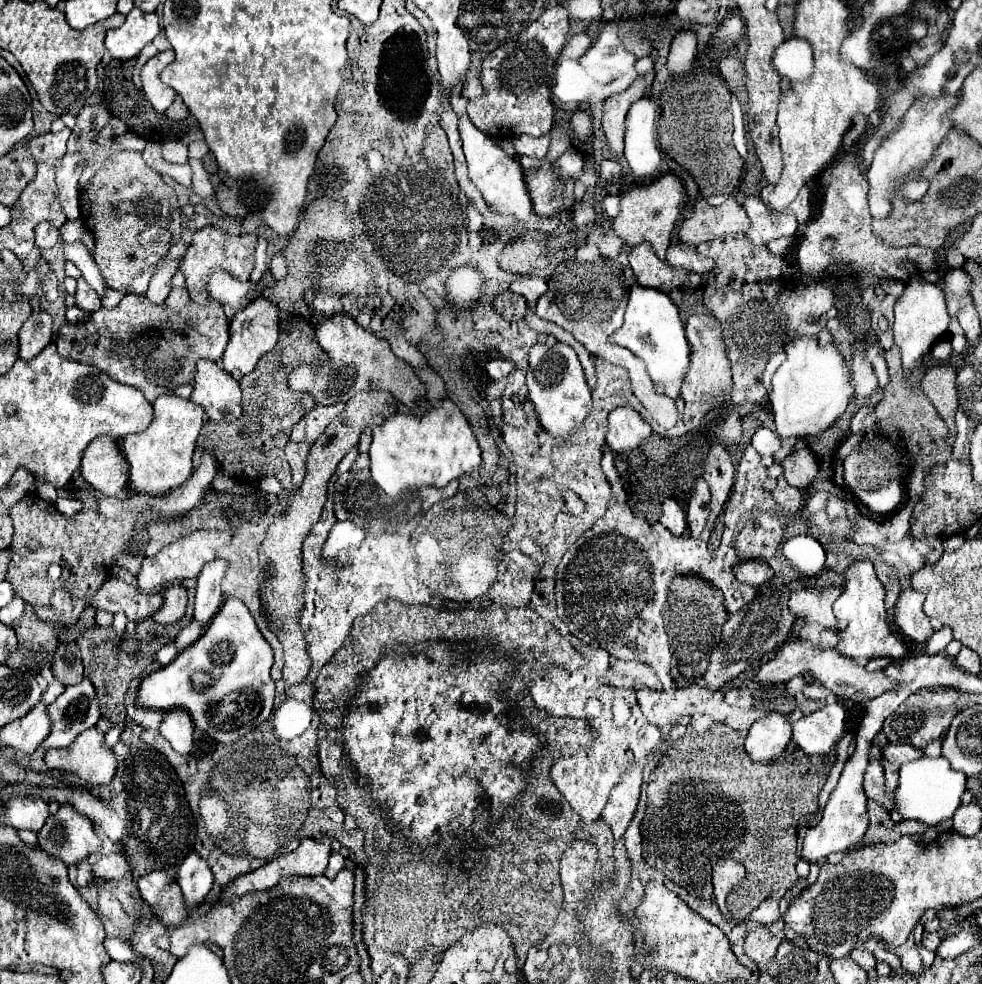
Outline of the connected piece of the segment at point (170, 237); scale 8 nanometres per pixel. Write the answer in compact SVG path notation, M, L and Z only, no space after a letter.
M99 145L96 176L84 186L82 194L82 220L96 240L94 260L106 284L120 290L124 296L128 293L146 296L149 282L158 272L158 266L166 258L181 260L192 243L196 230L191 234L180 234L179 201L189 199L189 189L173 178L169 186L169 182L165 182L156 170L142 160L140 152L122 150L114 154L112 145Z

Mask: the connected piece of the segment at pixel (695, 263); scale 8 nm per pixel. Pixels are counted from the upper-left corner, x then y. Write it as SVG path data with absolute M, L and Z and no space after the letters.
M670 246L666 252L666 262L670 266L680 266L680 268L686 268L688 272L698 272L698 274L706 274L714 266L710 258L700 256L696 250L682 248L682 246Z

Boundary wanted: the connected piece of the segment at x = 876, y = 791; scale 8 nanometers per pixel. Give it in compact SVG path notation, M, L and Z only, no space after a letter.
M870 762L868 764L868 770L866 770L866 776L864 776L864 792L868 798L876 800L880 806L884 806L888 812L892 810L894 806L894 800L892 796L888 794L886 790L886 776L884 776L884 768L880 762Z

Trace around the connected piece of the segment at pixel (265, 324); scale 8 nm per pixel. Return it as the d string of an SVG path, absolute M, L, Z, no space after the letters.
M256 298L254 302L250 302L244 310L240 310L232 322L230 322L230 342L226 346L226 352L222 356L222 364L224 370L234 376L236 380L240 380L244 374L252 372L256 362L260 360L260 356L268 354L276 342L278 342L278 330L280 330L280 318L278 318L278 306L272 304L266 298Z

